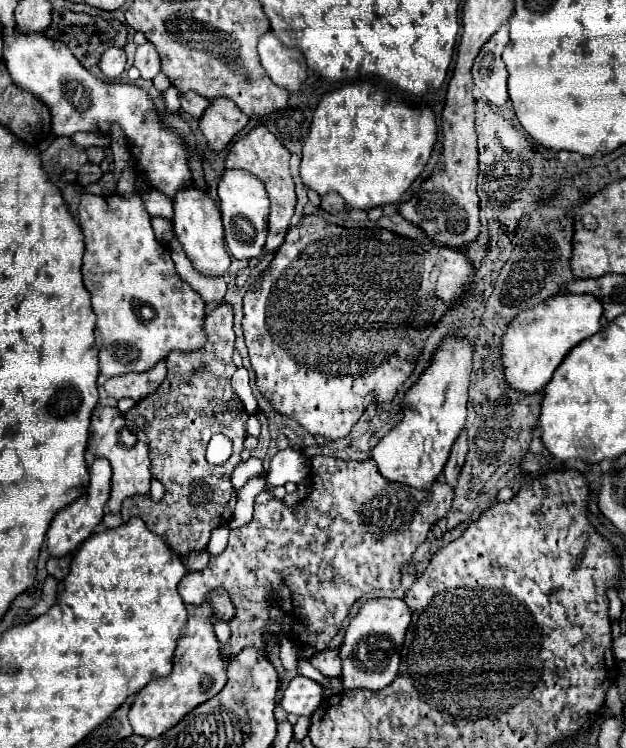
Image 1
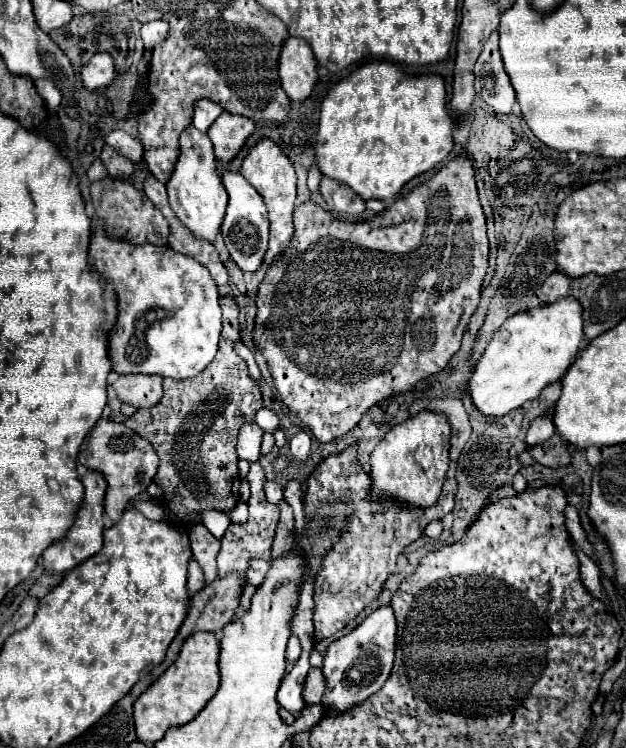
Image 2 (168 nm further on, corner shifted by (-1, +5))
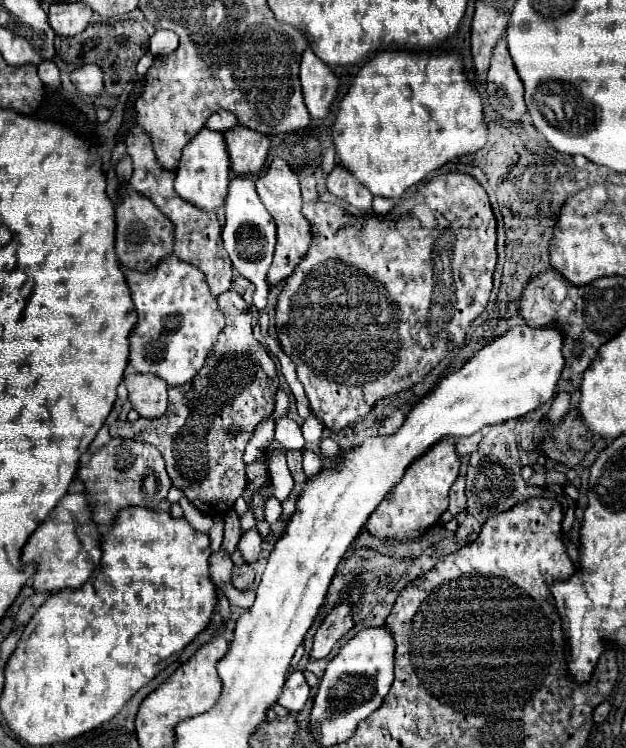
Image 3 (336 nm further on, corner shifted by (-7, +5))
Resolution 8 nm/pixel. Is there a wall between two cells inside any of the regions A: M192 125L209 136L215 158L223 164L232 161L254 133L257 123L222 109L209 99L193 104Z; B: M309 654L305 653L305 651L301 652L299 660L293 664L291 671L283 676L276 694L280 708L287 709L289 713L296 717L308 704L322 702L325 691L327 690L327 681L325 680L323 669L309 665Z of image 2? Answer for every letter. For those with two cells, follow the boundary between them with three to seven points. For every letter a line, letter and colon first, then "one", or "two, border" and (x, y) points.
A: two, border (223, 110), (214, 121), (206, 132)
B: two, border (310, 666), (303, 688), (303, 700), (306, 705)

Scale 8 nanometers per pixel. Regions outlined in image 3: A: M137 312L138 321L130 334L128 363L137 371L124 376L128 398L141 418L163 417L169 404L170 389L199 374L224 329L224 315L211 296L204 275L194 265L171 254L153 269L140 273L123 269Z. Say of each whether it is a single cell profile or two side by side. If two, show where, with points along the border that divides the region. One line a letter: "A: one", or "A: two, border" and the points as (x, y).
A: two, border (136, 373), (155, 374), (166, 383), (169, 389)

